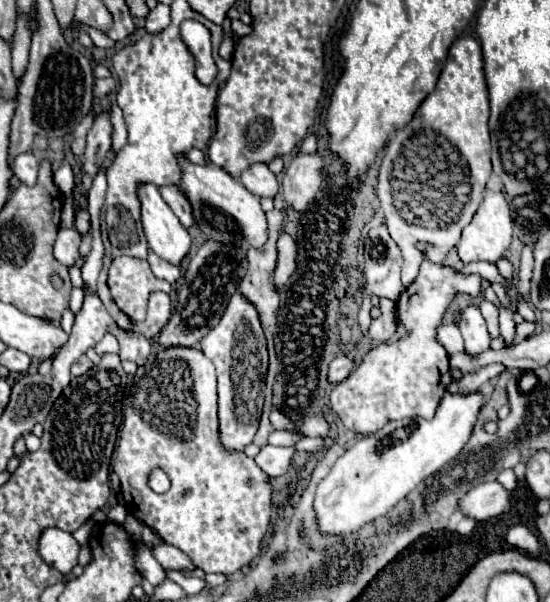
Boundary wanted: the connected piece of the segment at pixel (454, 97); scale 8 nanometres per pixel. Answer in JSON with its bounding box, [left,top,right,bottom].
[378,36,492,286]

